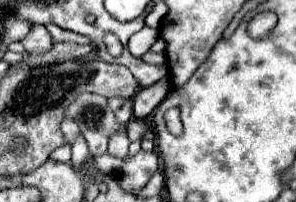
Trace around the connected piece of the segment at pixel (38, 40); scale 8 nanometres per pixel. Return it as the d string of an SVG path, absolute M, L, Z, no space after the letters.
M33 25L29 35L21 43L23 43L27 53L45 53L45 51L51 49L53 39L51 39L51 35L47 33L47 29L43 25Z

